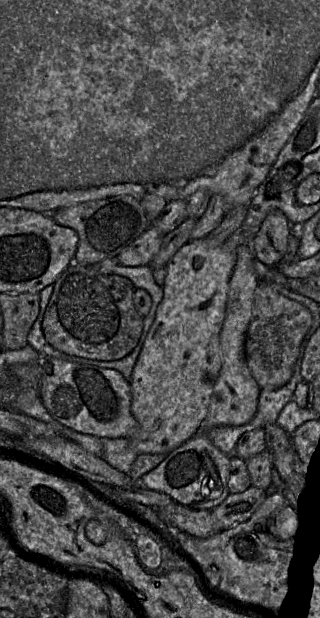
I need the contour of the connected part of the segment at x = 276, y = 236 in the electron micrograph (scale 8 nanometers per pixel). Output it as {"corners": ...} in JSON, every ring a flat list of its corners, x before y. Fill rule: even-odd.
{"corners":[[280,210,270,212,251,239,255,259,267,266,278,265,287,251,294,228]]}

